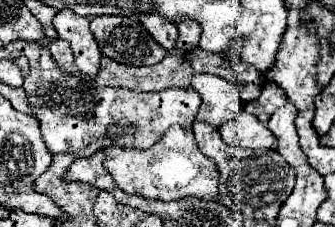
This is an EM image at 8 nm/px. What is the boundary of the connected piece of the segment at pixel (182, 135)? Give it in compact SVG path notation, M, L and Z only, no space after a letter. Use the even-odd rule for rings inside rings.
M177 125L171 127L151 149L145 151L133 151L133 149L109 145L105 167L113 175L117 187L123 189L125 193L137 193L141 197L161 199L161 201L175 201L183 197L199 197L205 201L213 201L217 197L219 171L215 161L211 161L199 151L191 129L179 129Z

